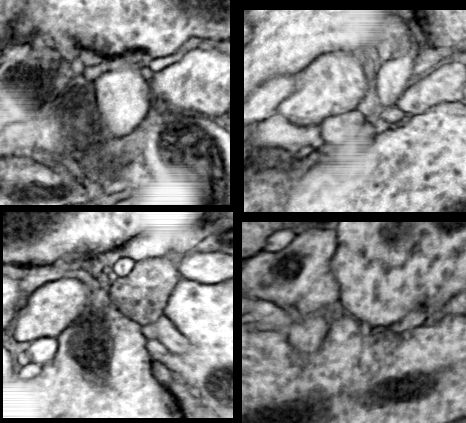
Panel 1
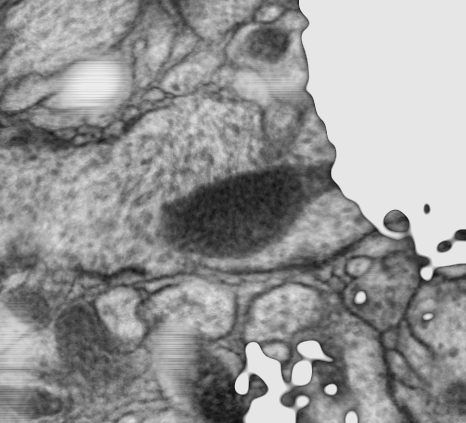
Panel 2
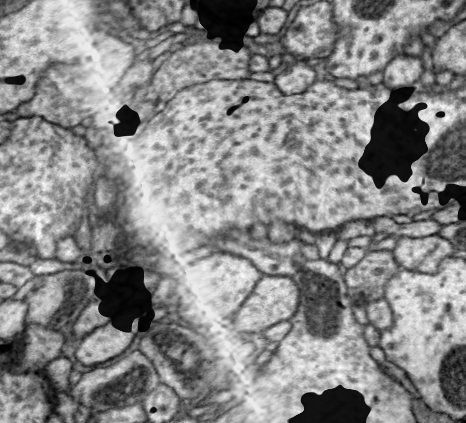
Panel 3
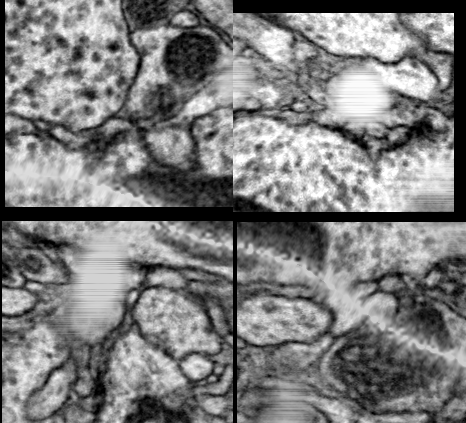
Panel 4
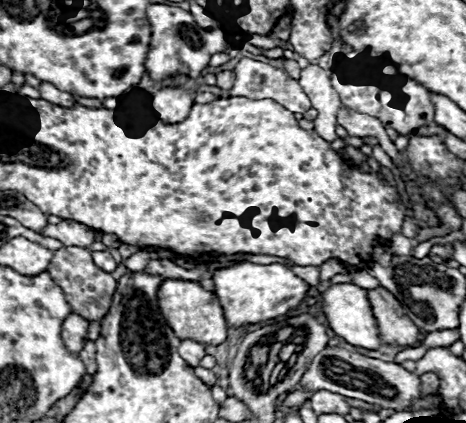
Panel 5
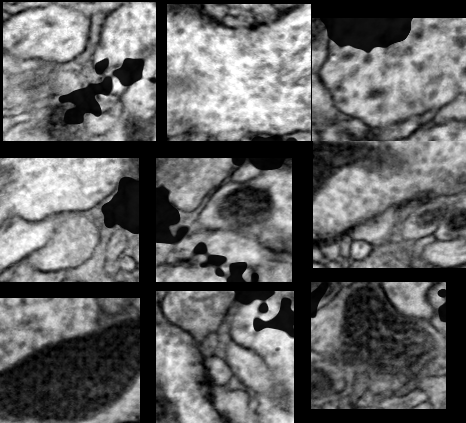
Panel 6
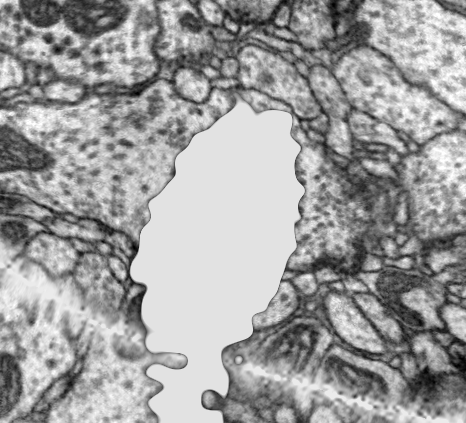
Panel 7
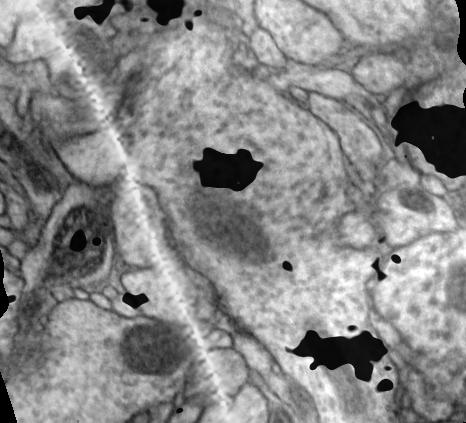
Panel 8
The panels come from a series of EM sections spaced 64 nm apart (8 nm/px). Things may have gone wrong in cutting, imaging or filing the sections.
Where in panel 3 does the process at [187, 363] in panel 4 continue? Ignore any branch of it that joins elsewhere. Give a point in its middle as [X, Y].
[277, 333]

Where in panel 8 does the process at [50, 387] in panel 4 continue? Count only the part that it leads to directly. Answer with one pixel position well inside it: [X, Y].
[182, 420]

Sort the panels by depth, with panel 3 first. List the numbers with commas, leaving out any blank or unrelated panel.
3, 7, 5, 8, 1, 2, 6, 4

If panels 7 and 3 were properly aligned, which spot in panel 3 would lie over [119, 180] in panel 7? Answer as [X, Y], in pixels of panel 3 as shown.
[356, 174]

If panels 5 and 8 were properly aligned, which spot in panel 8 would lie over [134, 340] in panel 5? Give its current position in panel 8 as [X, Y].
[162, 358]

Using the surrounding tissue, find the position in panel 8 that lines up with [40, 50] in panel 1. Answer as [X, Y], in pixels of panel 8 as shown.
[113, 46]

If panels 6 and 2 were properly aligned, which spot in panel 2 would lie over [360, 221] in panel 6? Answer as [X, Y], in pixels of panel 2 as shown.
[354, 239]

